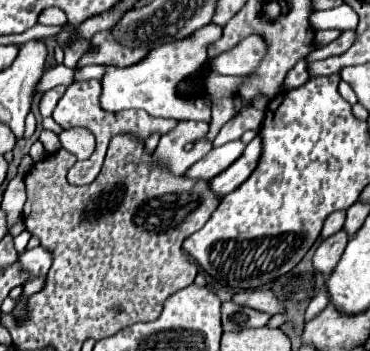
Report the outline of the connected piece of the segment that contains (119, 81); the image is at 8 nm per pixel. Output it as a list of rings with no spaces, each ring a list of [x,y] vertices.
[[[205,25],[195,31],[187,41],[173,41],[151,49],[149,55],[137,65],[115,69],[107,67],[105,77],[101,79],[101,105],[111,113],[123,109],[143,109],[153,117],[163,119],[197,119],[211,123],[211,103],[209,101],[181,101],[175,93],[179,81],[195,75],[207,61],[207,47],[221,37],[219,25]]]

